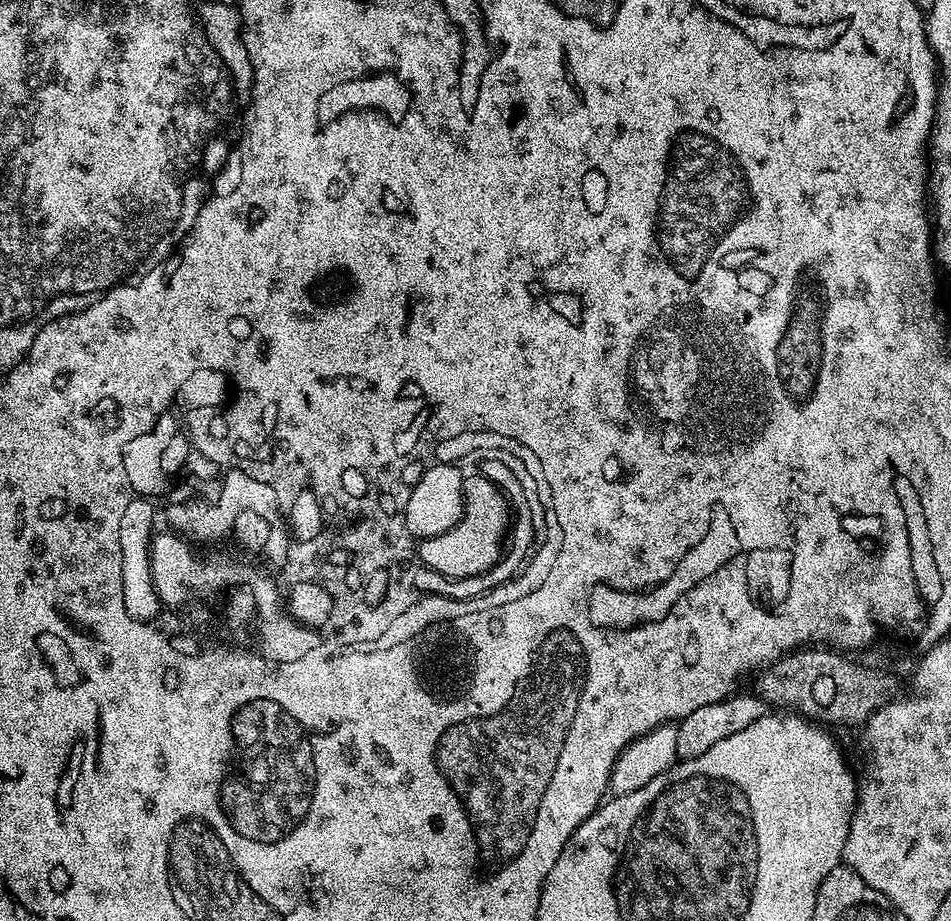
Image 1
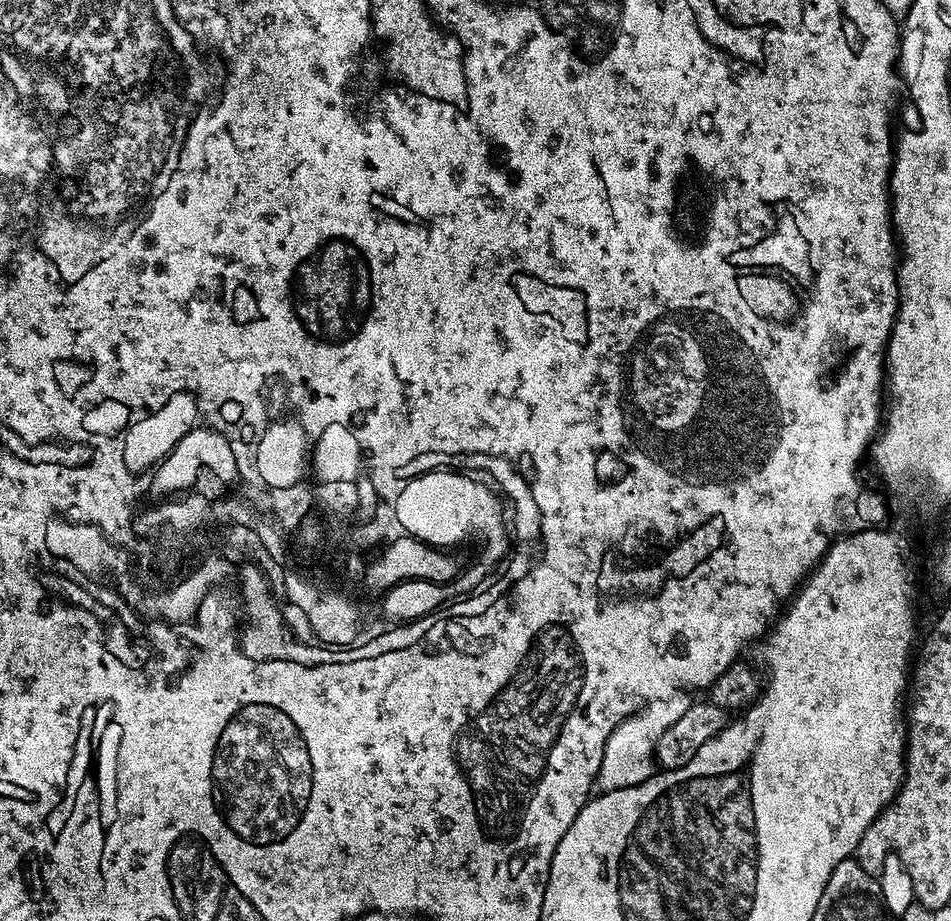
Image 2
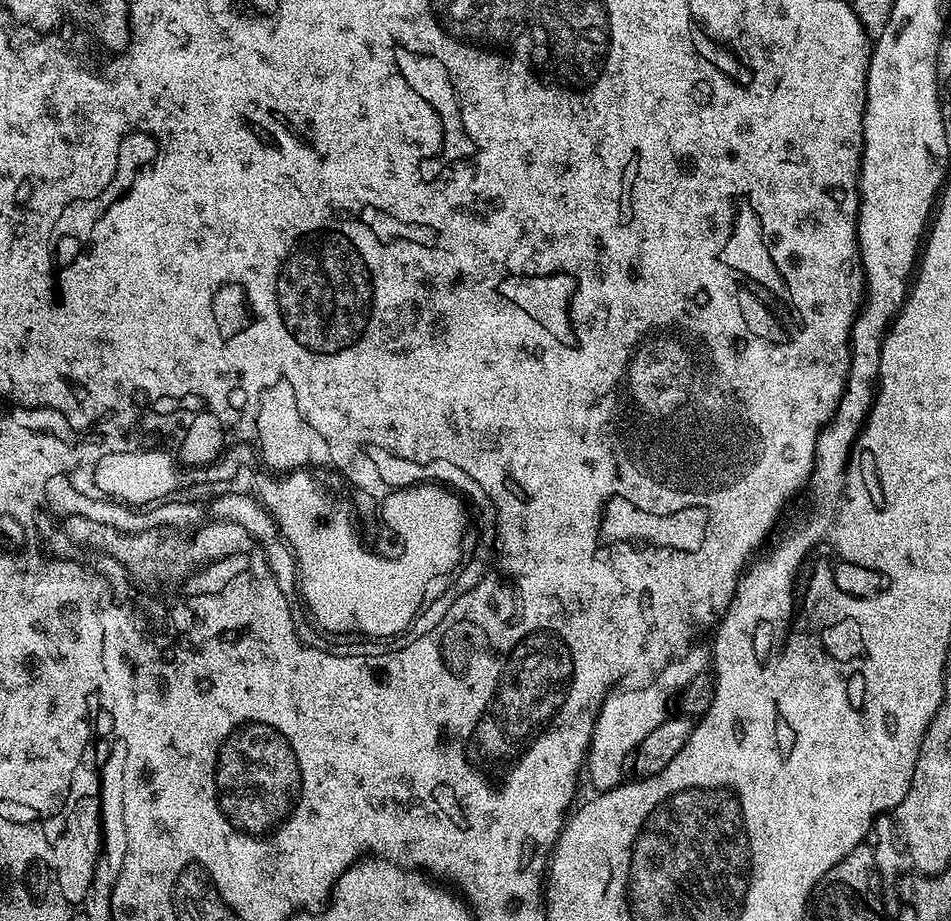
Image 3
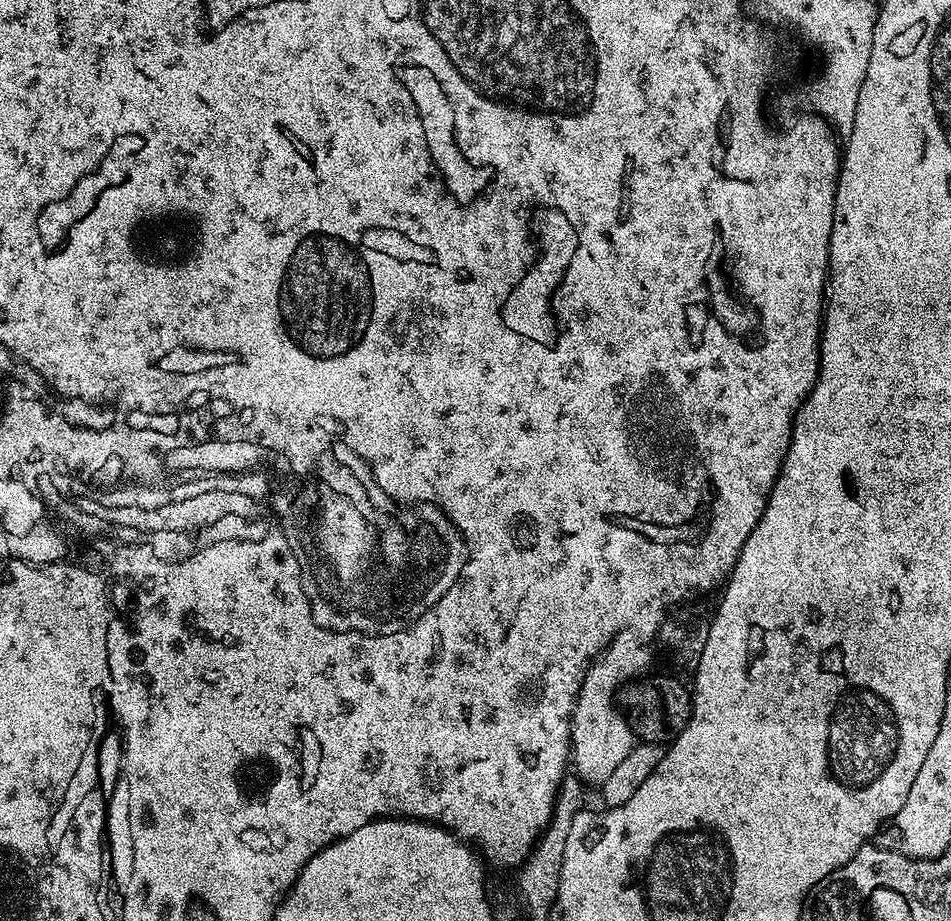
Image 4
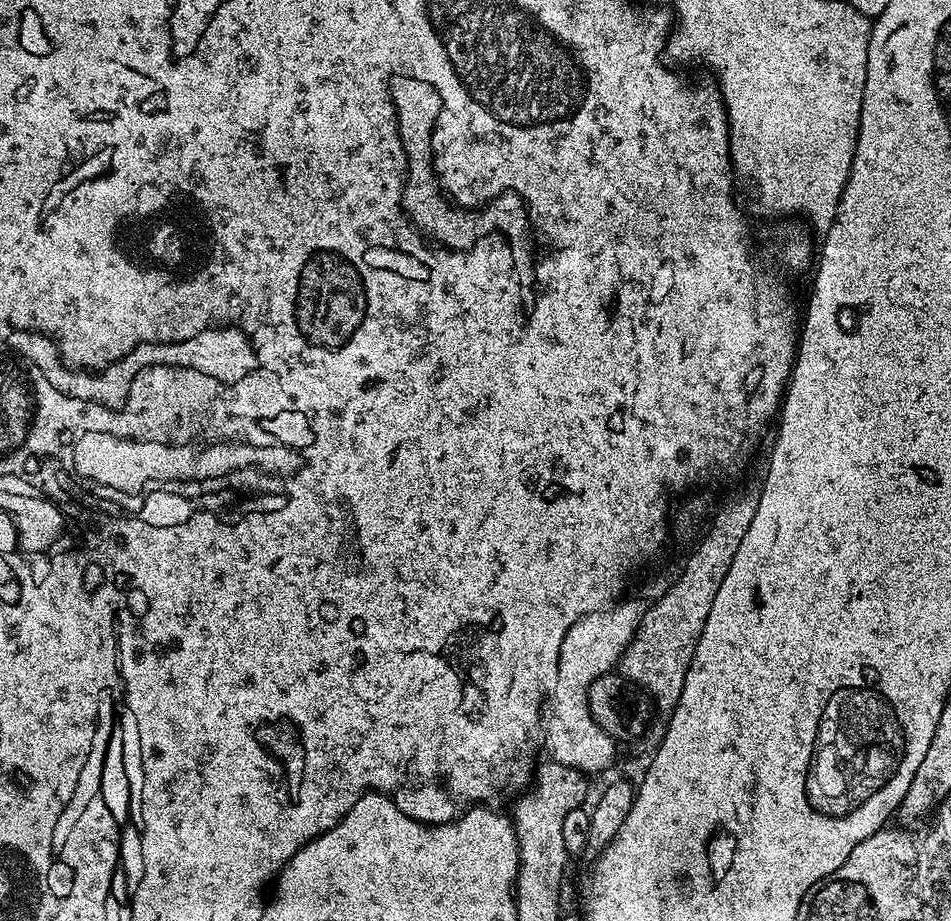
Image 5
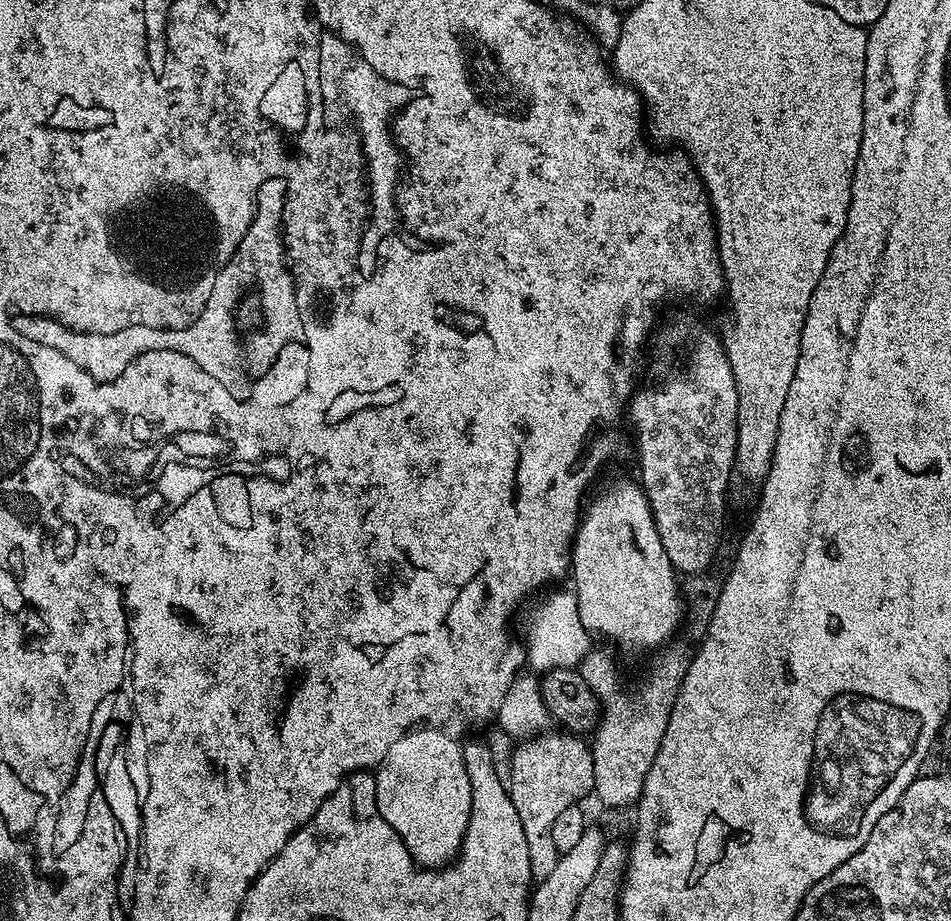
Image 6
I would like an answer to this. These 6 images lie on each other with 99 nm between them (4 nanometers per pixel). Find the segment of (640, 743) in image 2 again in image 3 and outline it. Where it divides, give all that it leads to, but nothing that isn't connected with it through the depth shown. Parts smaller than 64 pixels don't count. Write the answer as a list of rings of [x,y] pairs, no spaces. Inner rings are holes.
[[[689,647],[683,656],[671,660],[665,668],[651,677],[650,682],[641,683],[640,688],[624,688],[608,693],[602,703],[600,712],[594,722],[592,741],[585,757],[585,771],[596,788],[595,791],[608,791],[619,787],[623,781],[622,774],[626,772],[627,764],[634,749],[664,720],[669,719],[668,699],[675,697],[680,689],[685,688],[693,678],[706,671],[710,664],[710,652],[707,647]]]

